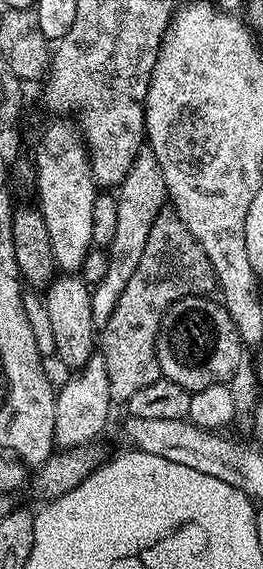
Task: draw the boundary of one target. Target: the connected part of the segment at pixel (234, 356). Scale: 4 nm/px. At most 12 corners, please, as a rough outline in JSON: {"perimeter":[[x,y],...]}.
{"perimeter":[[223,302],[166,309],[161,376],[194,392],[231,384],[246,348]]}

